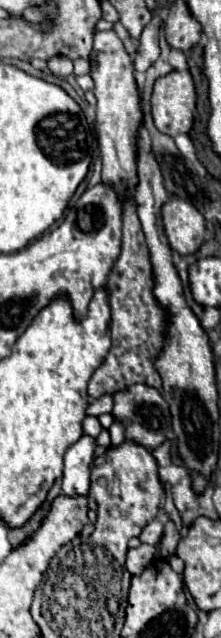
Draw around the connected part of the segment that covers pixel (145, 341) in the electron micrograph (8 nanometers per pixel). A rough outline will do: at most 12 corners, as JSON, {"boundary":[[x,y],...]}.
{"boundary":[[132,190],[122,254],[108,276],[112,348],[92,398],[136,382],[156,390],[166,314]]}

